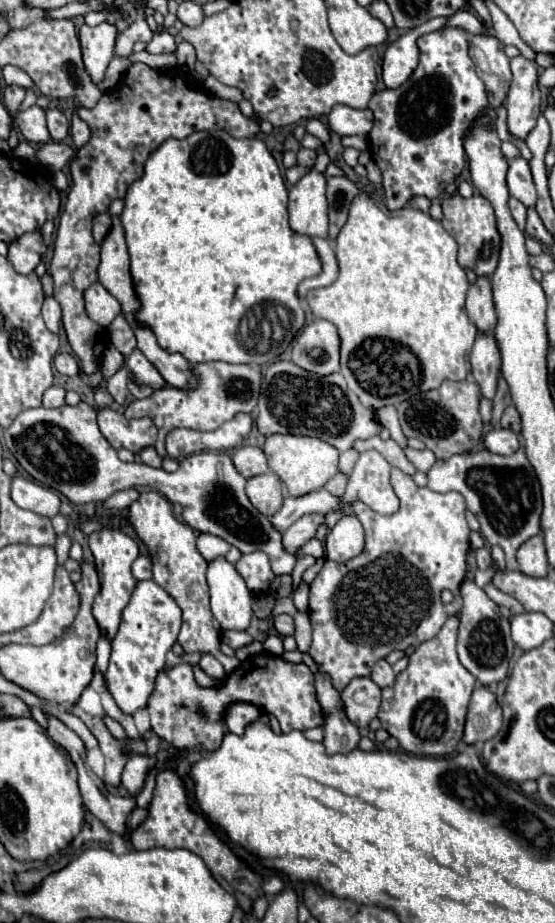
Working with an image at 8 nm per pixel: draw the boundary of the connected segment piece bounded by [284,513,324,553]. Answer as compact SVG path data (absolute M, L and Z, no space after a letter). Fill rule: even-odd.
M320 513L300 517L292 527L288 527L284 531L284 547L288 551L296 553L296 549L300 549L306 541L310 541L316 535L318 525L322 525L322 523L324 523L324 515L320 515Z

